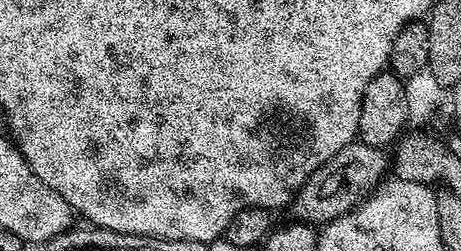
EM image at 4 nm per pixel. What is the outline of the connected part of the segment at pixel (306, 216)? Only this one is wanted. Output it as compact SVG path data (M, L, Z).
M358 141L341 149L341 153L337 153L329 161L325 161L321 169L314 171L303 188L296 193L293 200L294 218L301 223L326 225L350 213L384 182L383 174L389 171L389 159L383 155L386 154L380 148Z

